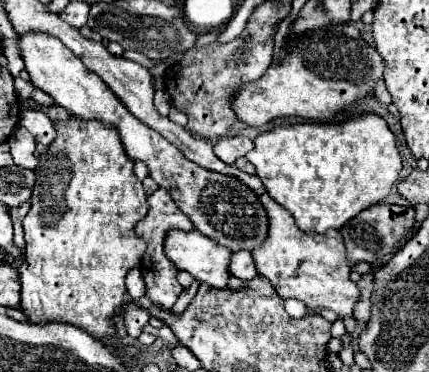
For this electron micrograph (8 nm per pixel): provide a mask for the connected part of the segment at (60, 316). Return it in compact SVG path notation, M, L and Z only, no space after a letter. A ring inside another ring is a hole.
M71 118L71 126L55 126L57 128L57 138L55 142L49 146L45 156L39 156L39 164L35 168L35 194L31 198L31 210L25 216L23 228L25 228L25 260L19 268L19 276L21 276L21 312L27 318L29 324L45 324L45 322L71 322L77 328L83 328L87 334L91 334L93 338L101 340L103 344L107 344L109 340L115 338L115 324L113 324L113 316L119 312L119 308L123 306L123 300L127 298L127 288L125 288L125 276L131 268L135 268L145 252L145 242L141 238L135 236L133 226L137 220L145 218L147 210L149 210L149 202L145 196L142 182L139 182L133 174L133 162L127 158L123 144L119 142L119 134L113 126L103 126L101 122L83 122L79 118Z

